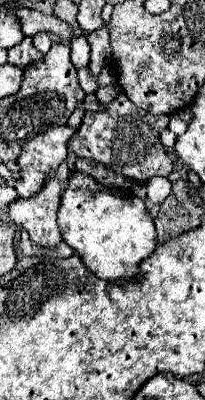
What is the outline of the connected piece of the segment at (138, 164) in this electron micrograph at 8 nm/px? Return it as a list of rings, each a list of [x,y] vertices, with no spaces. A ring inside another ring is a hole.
[[[124,93],[104,107],[104,111],[86,111],[82,125],[76,129],[70,149],[78,157],[94,159],[116,171],[118,175],[148,181],[154,175],[168,177],[172,173],[172,161],[160,143],[160,133],[168,127],[168,115],[152,115],[136,107]]]

